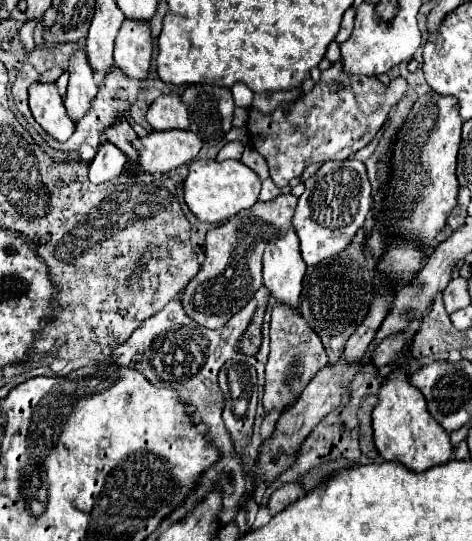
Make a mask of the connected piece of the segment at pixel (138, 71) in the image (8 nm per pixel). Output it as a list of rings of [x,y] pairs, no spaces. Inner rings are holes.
[[[124,18],[120,32],[114,42],[114,62],[122,68],[124,74],[136,80],[148,78],[152,58],[152,38],[150,38],[150,22]]]

